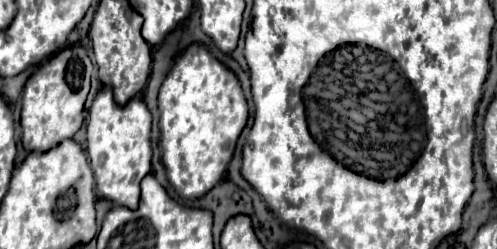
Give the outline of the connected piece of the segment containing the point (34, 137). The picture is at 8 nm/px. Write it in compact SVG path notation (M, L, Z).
M68 46L46 60L26 82L22 92L22 144L28 152L48 152L58 142L72 138L82 126L82 110L90 90L92 62L82 46Z

